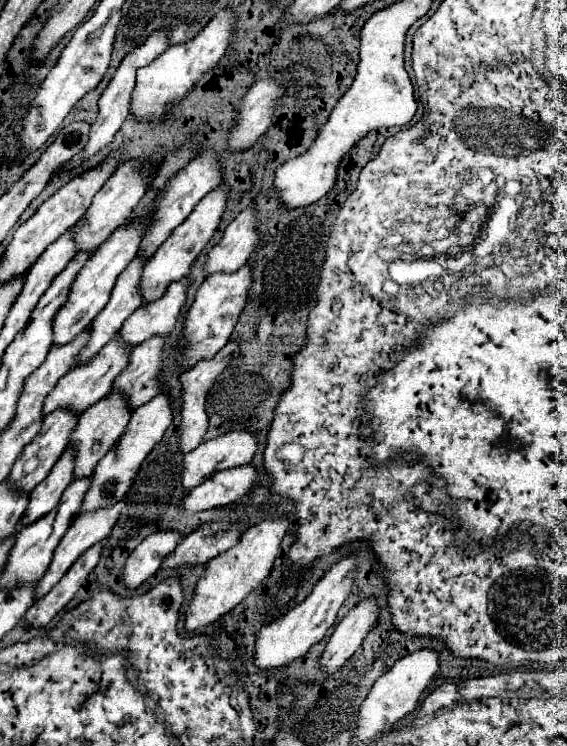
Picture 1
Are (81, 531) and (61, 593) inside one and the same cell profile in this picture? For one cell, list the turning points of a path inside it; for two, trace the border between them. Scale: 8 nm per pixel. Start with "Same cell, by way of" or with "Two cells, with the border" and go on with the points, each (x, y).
Two cells, with the border (36, 599), (43, 598), (50, 592), (64, 577), (64, 574), (68, 572), (70, 566), (88, 548), (97, 544), (100, 540), (109, 537)

